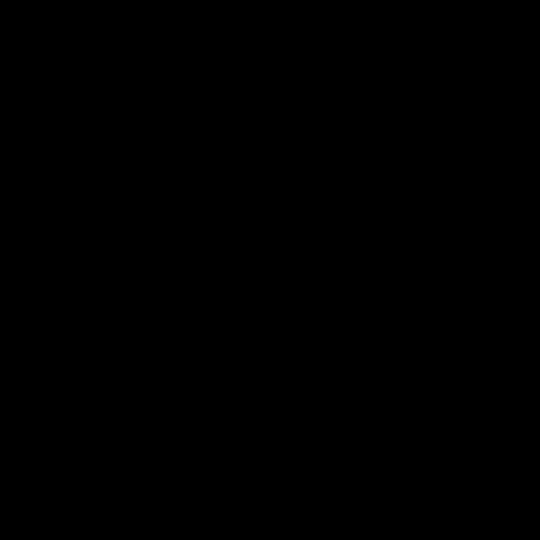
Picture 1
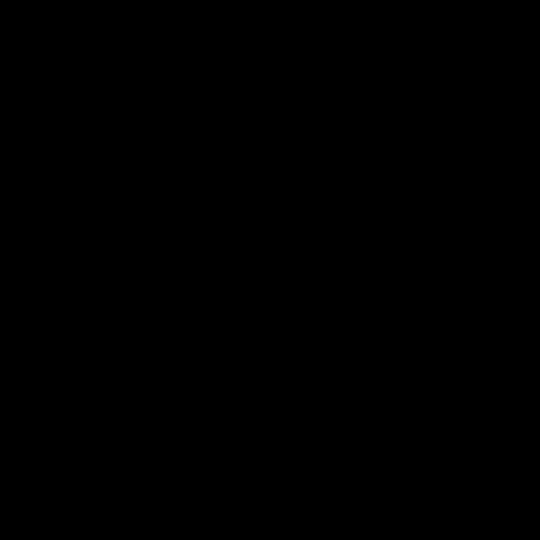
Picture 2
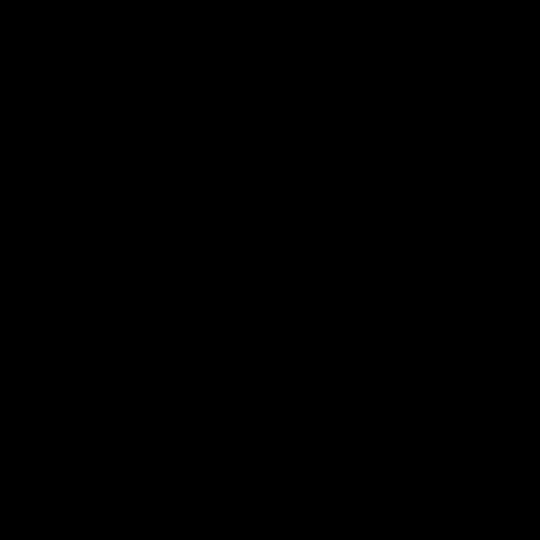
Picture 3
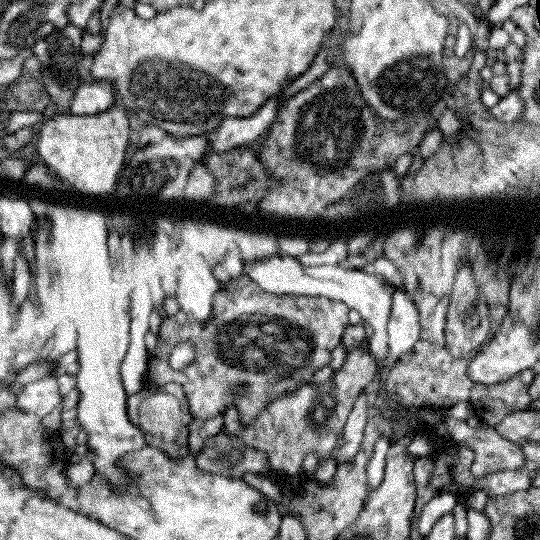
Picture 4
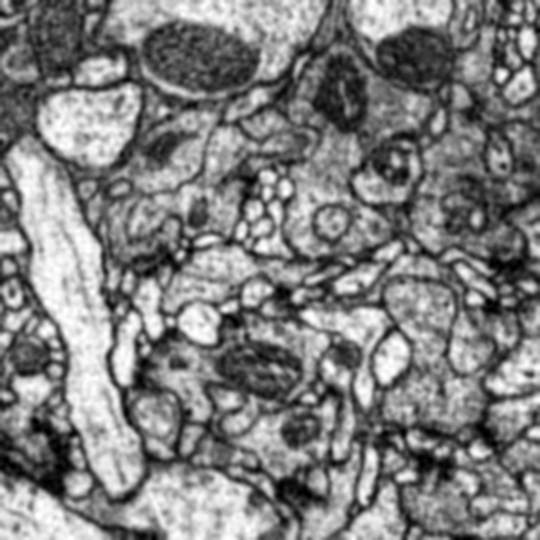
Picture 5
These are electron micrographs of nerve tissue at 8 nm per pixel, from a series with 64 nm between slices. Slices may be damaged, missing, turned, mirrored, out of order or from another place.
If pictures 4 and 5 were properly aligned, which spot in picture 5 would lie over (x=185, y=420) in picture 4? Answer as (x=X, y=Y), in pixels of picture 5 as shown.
(x=179, y=420)

